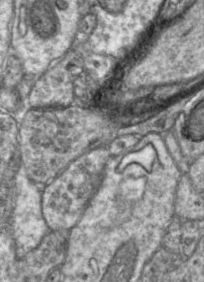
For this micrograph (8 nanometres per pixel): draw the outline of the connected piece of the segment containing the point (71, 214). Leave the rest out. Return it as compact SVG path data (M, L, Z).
M107 146L93 148L70 162L52 181L40 186L42 214L49 230L68 232L76 225L100 183L104 166L110 156Z

